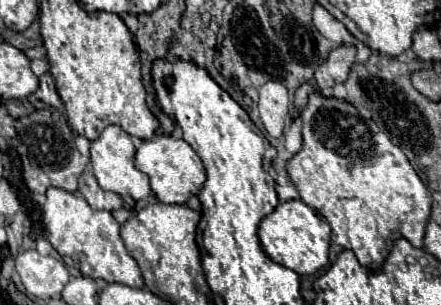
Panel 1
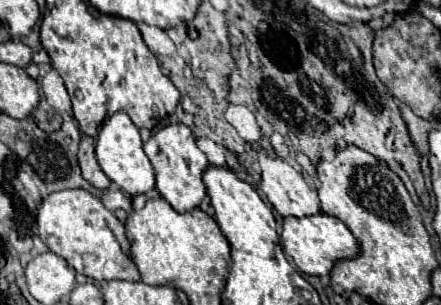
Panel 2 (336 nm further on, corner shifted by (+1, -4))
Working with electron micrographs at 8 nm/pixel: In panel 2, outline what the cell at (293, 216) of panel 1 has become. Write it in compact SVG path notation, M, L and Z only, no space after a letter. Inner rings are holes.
M319 213L311 217L287 217L281 227L281 239L283 239L283 251L293 259L293 263L299 267L299 271L307 275L329 275L333 265L341 259L355 259L359 255L359 243L355 235L347 229L343 221L337 217Z

